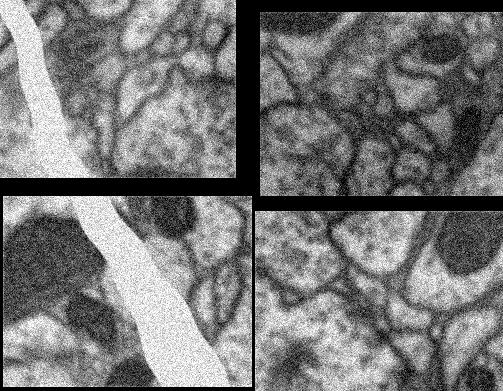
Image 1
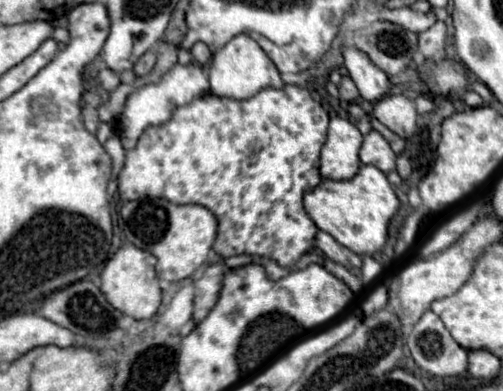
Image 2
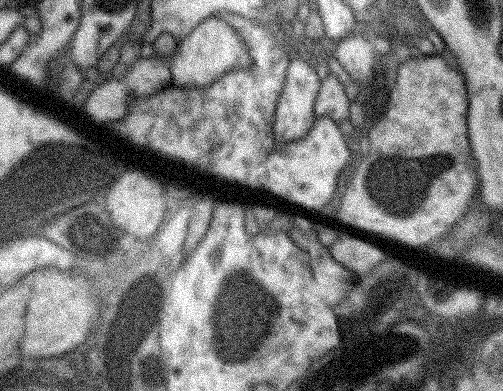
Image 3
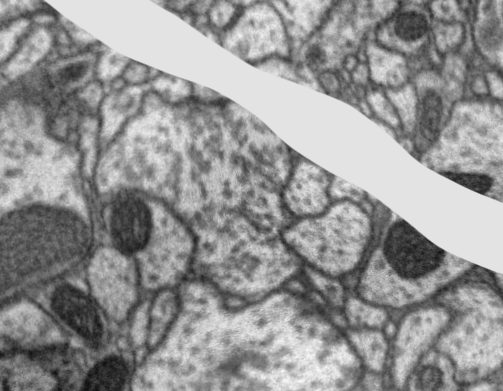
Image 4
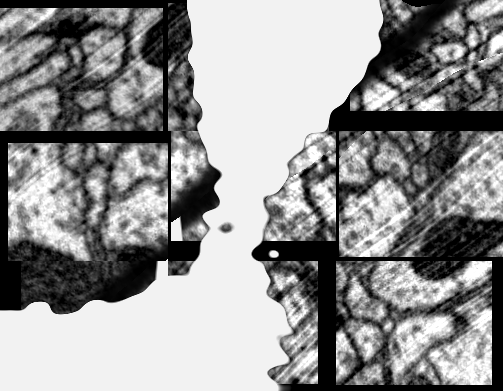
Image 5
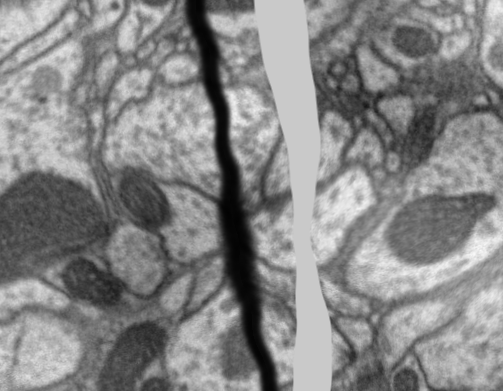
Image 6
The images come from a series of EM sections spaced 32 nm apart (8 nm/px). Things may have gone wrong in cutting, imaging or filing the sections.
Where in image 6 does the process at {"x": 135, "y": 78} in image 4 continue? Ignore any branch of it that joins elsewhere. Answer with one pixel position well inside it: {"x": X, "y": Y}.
{"x": 146, "y": 51}

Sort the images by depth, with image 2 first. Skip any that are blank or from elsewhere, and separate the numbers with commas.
2, 3, 6, 5, 1, 4

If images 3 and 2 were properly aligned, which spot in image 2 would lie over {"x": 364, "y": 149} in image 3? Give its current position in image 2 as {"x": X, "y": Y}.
{"x": 413, "y": 201}

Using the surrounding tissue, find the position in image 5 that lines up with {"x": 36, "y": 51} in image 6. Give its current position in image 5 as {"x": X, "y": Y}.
{"x": 16, "y": 92}

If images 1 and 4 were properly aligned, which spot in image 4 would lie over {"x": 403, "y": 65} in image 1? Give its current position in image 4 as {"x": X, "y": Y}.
{"x": 380, "y": 35}

